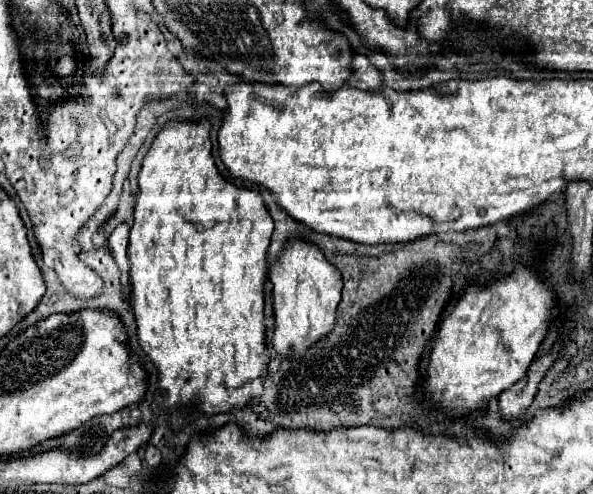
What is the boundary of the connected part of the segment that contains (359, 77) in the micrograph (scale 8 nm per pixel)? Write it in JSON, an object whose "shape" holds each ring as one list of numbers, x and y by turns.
{"shape":[[357,54,353,60,355,74,351,78,349,86,357,86,361,90,377,90,383,86,381,82,381,70,375,68,365,54]]}

